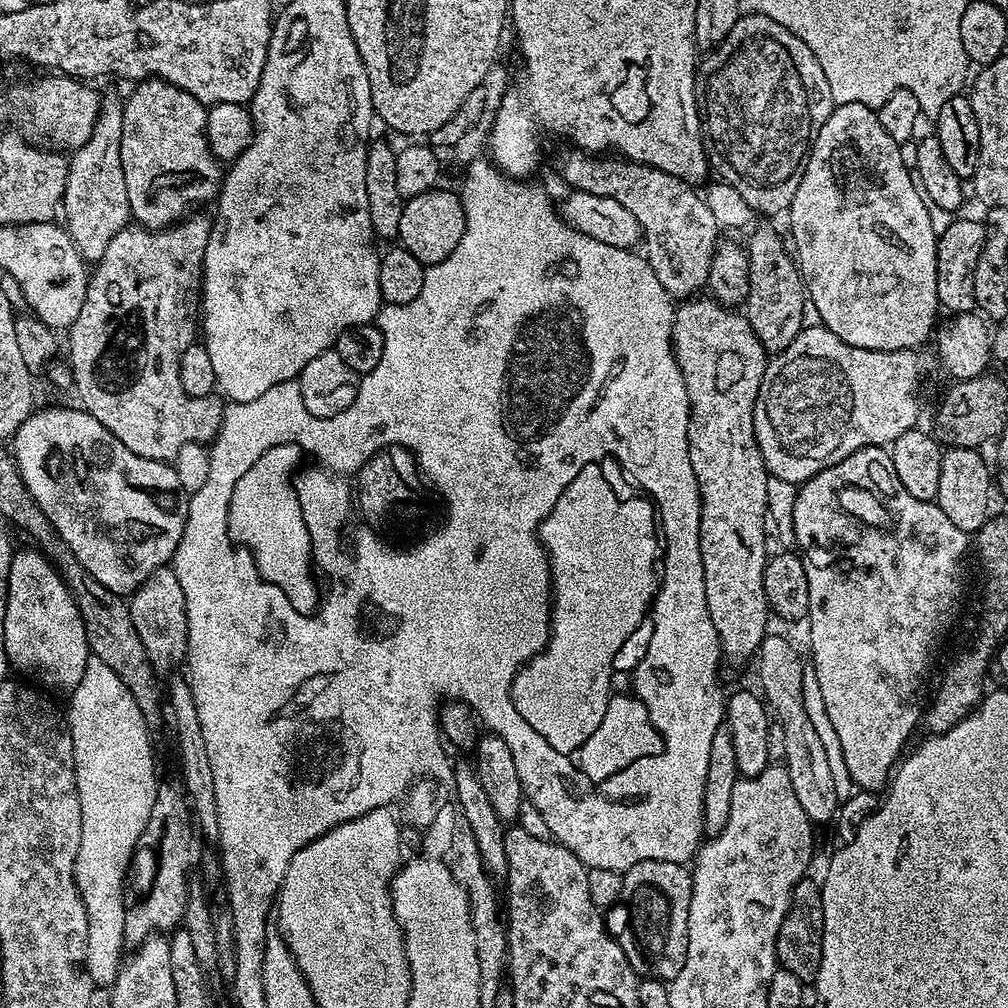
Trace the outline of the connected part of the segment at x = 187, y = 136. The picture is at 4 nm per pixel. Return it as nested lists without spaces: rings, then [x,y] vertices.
[[[159,78],[141,80],[133,88],[136,89],[124,100],[122,114],[122,174],[126,174],[130,216],[141,228],[170,228],[185,219],[195,204],[211,205],[220,194],[222,164],[212,155],[204,133],[208,108],[194,94]]]

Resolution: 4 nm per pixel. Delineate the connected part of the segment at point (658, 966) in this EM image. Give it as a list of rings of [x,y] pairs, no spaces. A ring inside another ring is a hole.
[[[644,859],[642,862],[630,866],[622,875],[624,881],[620,899],[623,907],[628,907],[628,917],[624,920],[624,929],[618,932],[622,950],[626,954],[630,966],[636,971],[637,977],[671,982],[686,962],[692,873],[682,864]]]

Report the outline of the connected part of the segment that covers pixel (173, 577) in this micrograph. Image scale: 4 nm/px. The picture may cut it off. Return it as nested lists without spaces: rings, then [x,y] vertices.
[[[169,565],[159,567],[133,592],[128,600],[130,618],[134,618],[134,630],[146,646],[146,654],[152,663],[152,671],[165,674],[171,668],[185,663],[188,654],[188,619],[186,618],[186,598],[182,586],[178,583],[177,574]]]

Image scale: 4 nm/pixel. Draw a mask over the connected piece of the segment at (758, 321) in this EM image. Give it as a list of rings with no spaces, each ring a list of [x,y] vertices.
[[[755,228],[751,229],[752,237],[746,240],[750,294],[742,305],[742,312],[748,317],[754,334],[758,334],[758,342],[762,342],[765,352],[775,354],[786,350],[806,326],[806,289],[785,237],[783,240],[772,228]]]

